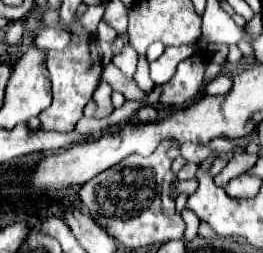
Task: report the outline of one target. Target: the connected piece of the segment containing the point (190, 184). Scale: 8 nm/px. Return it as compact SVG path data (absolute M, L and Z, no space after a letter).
M195 178L190 180L180 180L176 179L176 184L174 184L174 192L172 192L172 196L174 196L174 200L177 199L178 195L181 193L193 194L198 187L198 182Z

